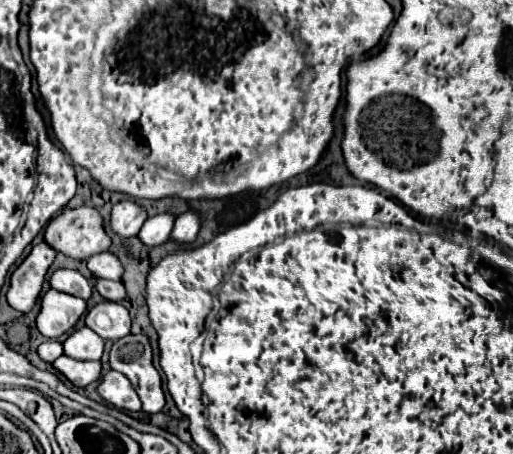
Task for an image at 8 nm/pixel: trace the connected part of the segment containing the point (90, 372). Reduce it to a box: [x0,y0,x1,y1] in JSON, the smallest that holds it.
[52,355,102,387]

